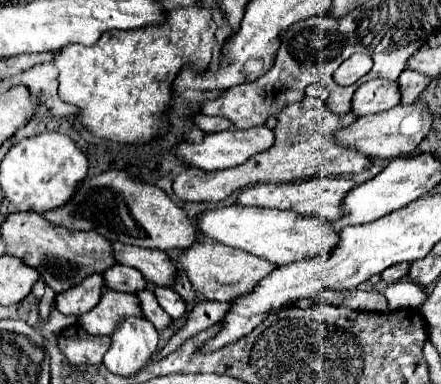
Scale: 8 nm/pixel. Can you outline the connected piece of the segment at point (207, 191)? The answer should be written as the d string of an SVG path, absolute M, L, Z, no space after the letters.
M305 96L299 104L287 106L276 116L277 125L273 129L277 140L271 148L261 154L251 156L245 164L225 168L219 172L205 172L197 168L185 168L173 182L173 190L181 200L187 202L219 202L227 198L231 192L255 186L259 182L291 182L291 180L305 180L317 176L349 176L355 172L363 172L371 166L371 160L355 150L343 150L333 144L333 132L343 128L355 120L353 114L337 116L333 114L327 104L319 98Z

